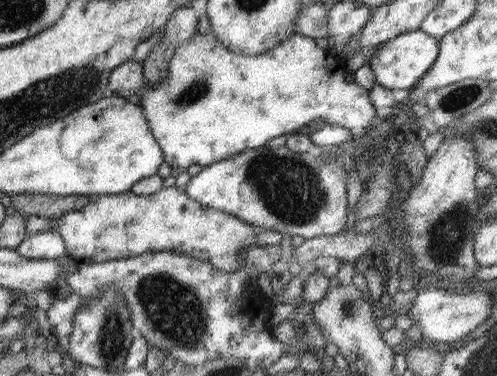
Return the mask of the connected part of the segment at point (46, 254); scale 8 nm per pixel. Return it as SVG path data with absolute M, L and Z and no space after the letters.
M52 231L30 234L16 252L30 260L53 260L66 257L65 242Z

